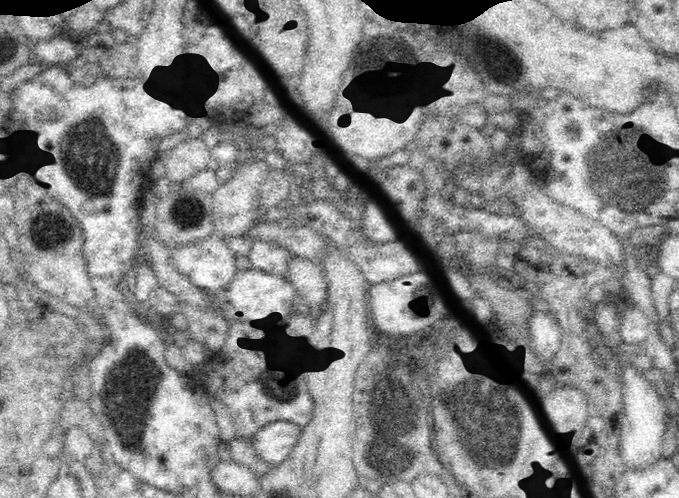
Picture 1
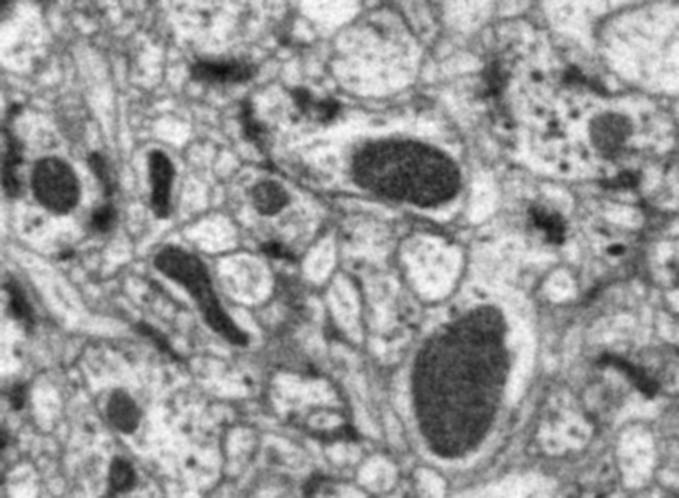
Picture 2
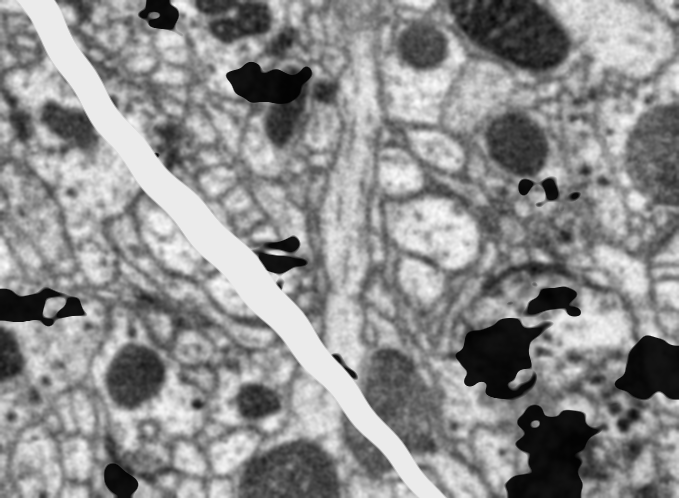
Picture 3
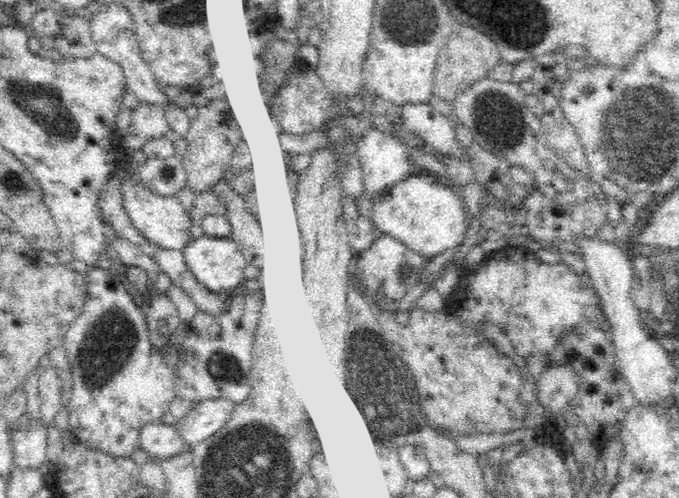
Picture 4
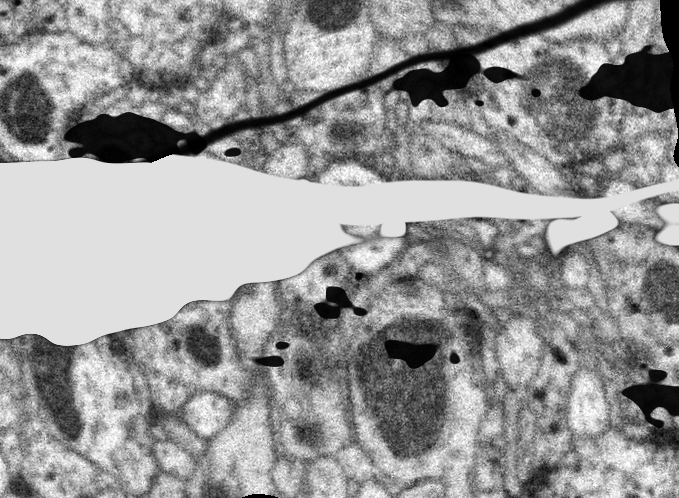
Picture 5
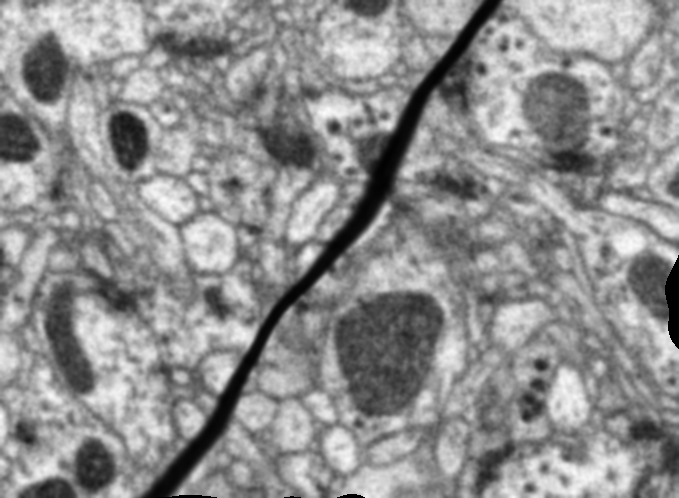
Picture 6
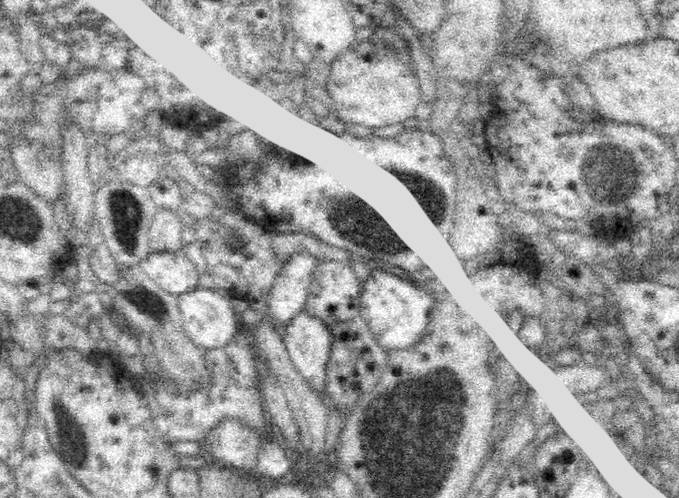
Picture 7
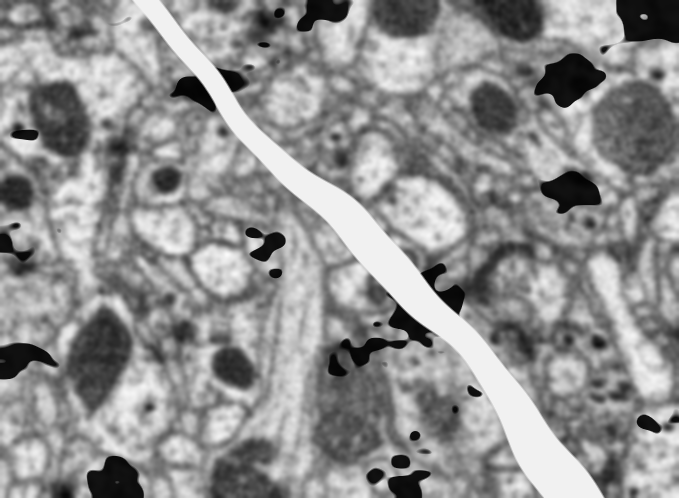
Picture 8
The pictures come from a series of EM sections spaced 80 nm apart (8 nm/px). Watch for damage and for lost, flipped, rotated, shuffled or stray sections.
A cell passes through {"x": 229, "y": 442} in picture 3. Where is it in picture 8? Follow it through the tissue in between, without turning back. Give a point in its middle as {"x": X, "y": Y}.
{"x": 221, "y": 425}

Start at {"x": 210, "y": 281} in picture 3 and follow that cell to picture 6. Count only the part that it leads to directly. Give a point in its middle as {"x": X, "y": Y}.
{"x": 214, "y": 247}

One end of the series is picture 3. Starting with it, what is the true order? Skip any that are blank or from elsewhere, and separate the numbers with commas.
3, 4, 8, 1, 5, 6, 7, 2

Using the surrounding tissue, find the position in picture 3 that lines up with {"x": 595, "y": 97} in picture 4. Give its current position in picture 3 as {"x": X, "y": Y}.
{"x": 619, "y": 116}

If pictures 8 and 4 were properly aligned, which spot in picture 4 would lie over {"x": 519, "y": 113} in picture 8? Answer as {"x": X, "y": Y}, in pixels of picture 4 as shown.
{"x": 523, "y": 120}

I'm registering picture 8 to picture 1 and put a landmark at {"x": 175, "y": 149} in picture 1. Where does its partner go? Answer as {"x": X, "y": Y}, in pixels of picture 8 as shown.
{"x": 147, "y": 118}

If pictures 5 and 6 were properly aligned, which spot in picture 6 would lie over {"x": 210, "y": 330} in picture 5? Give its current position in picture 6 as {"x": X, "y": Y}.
{"x": 224, "y": 298}

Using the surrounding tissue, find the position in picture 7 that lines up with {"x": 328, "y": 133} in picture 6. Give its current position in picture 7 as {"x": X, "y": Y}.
{"x": 316, "y": 200}

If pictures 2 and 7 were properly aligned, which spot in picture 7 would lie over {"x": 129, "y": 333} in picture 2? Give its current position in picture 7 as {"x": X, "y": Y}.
{"x": 91, "y": 365}

